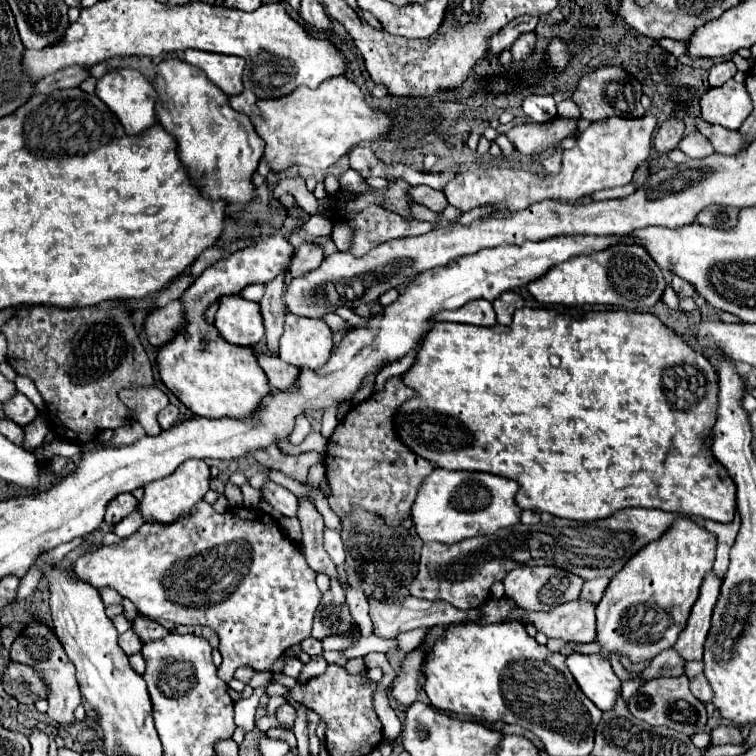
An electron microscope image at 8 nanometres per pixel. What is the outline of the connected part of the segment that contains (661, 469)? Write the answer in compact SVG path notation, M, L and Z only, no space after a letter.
M520 308L514 312L510 326L472 326L456 322L438 322L424 338L416 364L402 376L404 384L418 392L418 400L410 400L398 408L396 432L402 442L418 456L446 470L476 470L512 478L520 484L516 504L522 510L550 512L558 518L576 522L592 522L608 518L624 508L660 508L666 512L690 514L714 522L732 522L736 514L736 486L722 462L716 460L708 442L708 434L716 424L718 410L718 372L710 360L690 348L680 334L670 330L654 314L626 310L590 310L578 314L562 314L552 308Z

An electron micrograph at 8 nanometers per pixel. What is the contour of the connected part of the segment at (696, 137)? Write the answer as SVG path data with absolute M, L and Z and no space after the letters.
M694 132L694 134L684 136L678 148L680 148L688 158L704 158L704 156L714 154L712 144L710 144L708 138L704 138L700 132Z

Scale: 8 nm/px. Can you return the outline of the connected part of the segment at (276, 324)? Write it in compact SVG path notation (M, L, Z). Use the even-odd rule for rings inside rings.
M284 276L266 284L266 294L260 300L260 312L266 328L266 344L272 354L278 354L278 340L284 330L284 318L288 314L284 306Z

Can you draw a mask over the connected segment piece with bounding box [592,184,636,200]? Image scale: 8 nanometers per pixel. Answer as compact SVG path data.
M628 184L628 186L622 186L622 188L610 188L610 190L602 190L602 192L596 192L592 198L594 200L606 200L606 198L624 198L624 196L630 196L636 192L636 186L634 184Z

